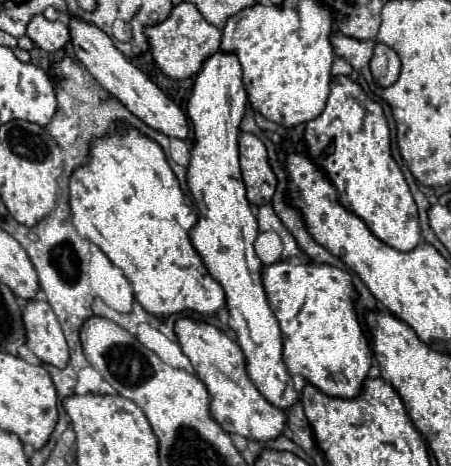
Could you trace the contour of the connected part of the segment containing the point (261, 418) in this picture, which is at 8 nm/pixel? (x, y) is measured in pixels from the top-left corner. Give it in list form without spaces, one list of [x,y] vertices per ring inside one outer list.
[[[178,318],[174,324],[174,334],[178,338],[182,352],[192,362],[198,378],[208,388],[212,418],[228,434],[240,434],[248,440],[260,440],[260,442],[274,440],[282,434],[286,426],[286,414],[280,408],[272,406],[256,390],[244,368],[244,354],[230,336],[226,336],[220,328],[208,322],[200,322],[192,318]]]

